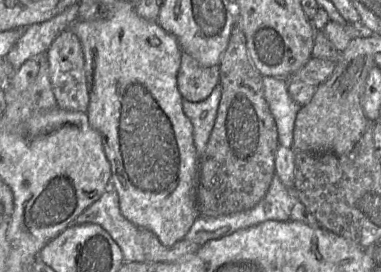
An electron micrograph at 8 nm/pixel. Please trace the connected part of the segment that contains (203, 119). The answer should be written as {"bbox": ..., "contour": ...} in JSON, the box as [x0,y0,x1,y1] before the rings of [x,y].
{"bbox":[183,83,222,158],"contour":[[[218,83],[211,94],[203,101],[191,102],[183,99],[183,111],[193,125],[194,143],[199,158],[204,153],[210,138],[222,95],[222,87]]]}

